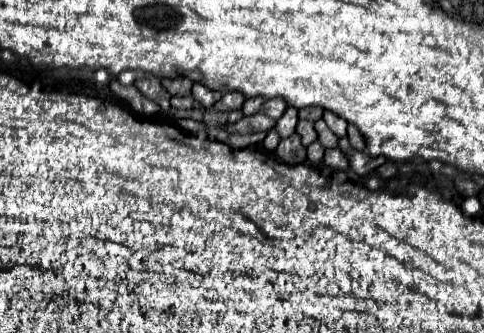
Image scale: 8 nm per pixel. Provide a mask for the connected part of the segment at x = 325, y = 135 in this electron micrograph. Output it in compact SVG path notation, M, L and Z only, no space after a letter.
M319 119L319 121L315 121L315 131L319 133L319 143L325 147L325 149L335 149L337 147L337 137L335 137L335 133L331 133L329 129L327 129L327 125L323 125L323 119Z

